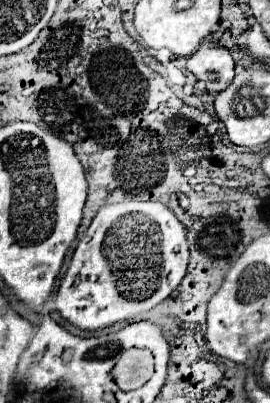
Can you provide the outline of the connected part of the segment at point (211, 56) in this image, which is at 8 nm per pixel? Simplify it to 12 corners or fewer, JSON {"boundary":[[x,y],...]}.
{"boundary":[[202,43],[186,61],[210,95],[234,79],[226,47]]}

